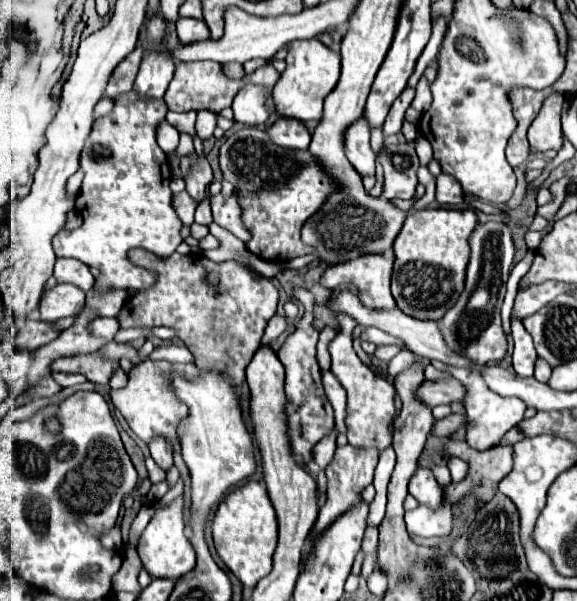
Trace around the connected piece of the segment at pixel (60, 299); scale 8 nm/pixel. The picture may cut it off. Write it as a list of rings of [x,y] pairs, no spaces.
[[[55,285],[39,303],[41,321],[57,321],[61,317],[75,317],[85,305],[85,293],[73,285]]]

